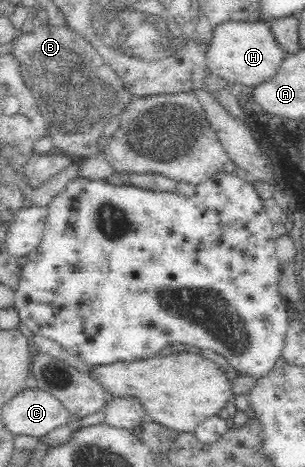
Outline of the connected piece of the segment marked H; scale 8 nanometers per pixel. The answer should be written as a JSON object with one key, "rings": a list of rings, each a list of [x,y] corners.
{"rings":[[[228,21],[216,25],[210,33],[206,51],[206,65],[210,72],[224,79],[230,86],[242,84],[255,87],[272,77],[286,53],[278,46],[270,31],[269,23],[252,21]]]}

